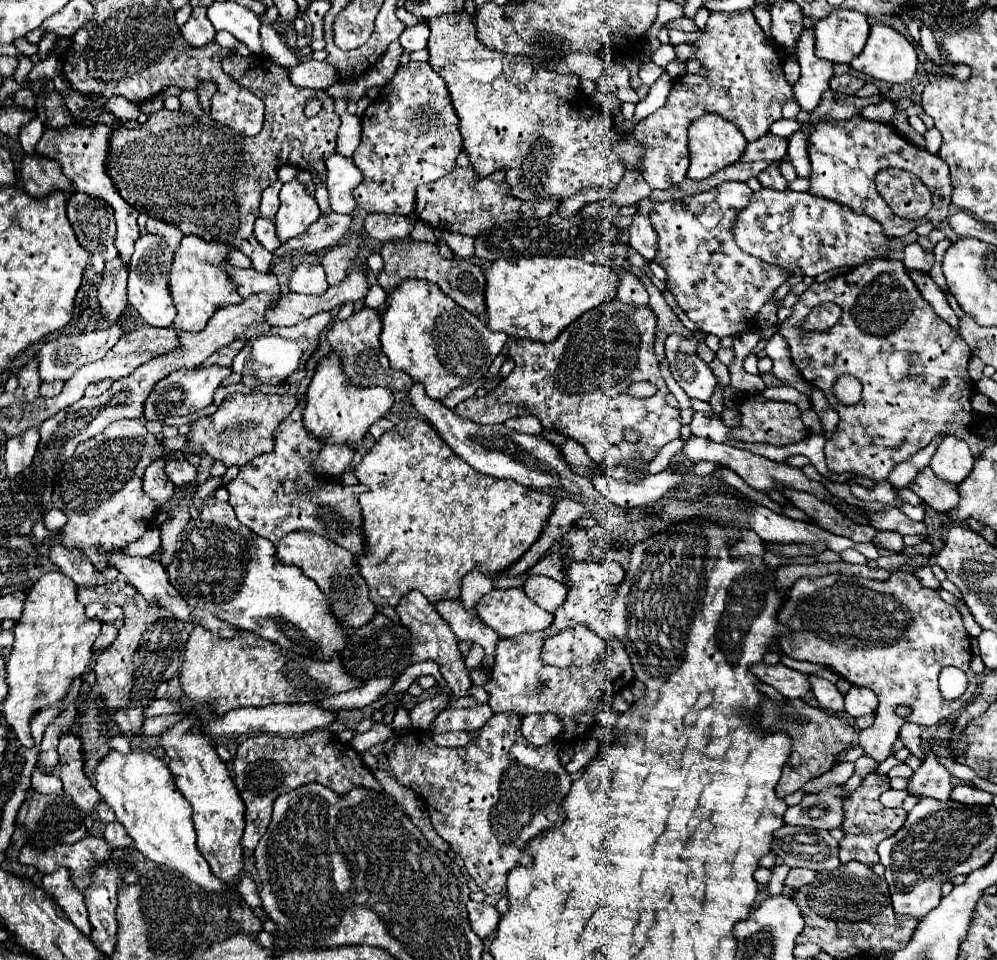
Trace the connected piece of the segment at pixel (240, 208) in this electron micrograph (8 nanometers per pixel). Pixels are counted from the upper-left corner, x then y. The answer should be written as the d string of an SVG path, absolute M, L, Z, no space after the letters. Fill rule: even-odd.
M231 54L223 58L221 68L265 102L265 124L257 136L239 136L209 118L215 82L207 82L195 90L203 116L195 118L183 110L171 112L163 108L151 114L141 128L115 130L111 136L107 172L123 200L139 212L173 224L183 234L229 242L251 258L257 272L269 272L273 256L253 236L253 224L259 218L261 190L277 180L281 166L295 166L317 174L325 184L325 156L335 154L335 138L341 120L333 112L333 98L325 90L295 86L289 78L289 68L275 64L263 54ZM309 98L323 102L321 112L313 118L303 114L303 106ZM233 216L239 224L233 224Z

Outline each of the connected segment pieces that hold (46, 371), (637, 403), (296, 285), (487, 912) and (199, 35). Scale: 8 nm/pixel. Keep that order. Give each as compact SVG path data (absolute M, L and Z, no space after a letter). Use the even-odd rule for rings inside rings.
M115 324L107 330L97 330L97 332L87 332L87 334L79 334L79 336L61 336L61 338L55 338L55 340L49 340L47 344L43 344L43 348L39 350L37 354L37 360L39 360L39 376L43 382L55 382L55 380L61 380L61 382L67 382L81 366L85 364L91 364L99 358L103 358L111 346L117 344L119 336L125 332L123 326Z
M617 298L585 312L579 316L573 324L569 324L563 334L549 342L549 344L539 344L539 342L529 342L529 340L513 340L507 348L507 354L515 360L515 368L507 378L499 382L499 386L481 396L481 398L469 398L463 400L455 406L455 412L459 416L475 420L479 424L503 424L507 418L513 416L537 416L545 428L557 430L573 440L577 440L587 454L607 466L613 468L615 464L629 460L635 452L643 454L643 462L649 462L655 458L655 454L671 440L681 436L681 416L679 410L671 408L665 402L665 394L669 392L661 372L659 372L659 362L655 358L653 350L653 340L655 340L655 328L657 328L657 316L651 310L651 306L639 306L631 308L629 304L619 302ZM633 382L651 382L657 386L657 394L651 398L633 398L627 396L627 388ZM633 428L639 432L639 440L635 444L629 444L625 440L625 430Z
M299 264L289 278L289 288L300 294L323 294L329 284L321 264Z
M467 902L467 910L469 910L469 920L471 920L471 928L477 932L477 936L481 940L485 940L487 936L491 936L501 920L501 914L495 910L495 906L489 906L485 902Z
M205 8L193 10L187 24L181 28L181 34L187 40L187 44L191 44L195 48L201 48L215 38L215 28L211 28L211 22L205 16Z

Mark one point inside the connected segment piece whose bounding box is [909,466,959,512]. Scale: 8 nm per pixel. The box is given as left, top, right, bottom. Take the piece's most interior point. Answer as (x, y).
(941, 496)

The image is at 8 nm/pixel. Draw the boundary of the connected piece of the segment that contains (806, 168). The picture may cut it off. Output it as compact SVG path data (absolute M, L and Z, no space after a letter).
M797 130L788 139L787 153L799 176L809 176L811 172L811 162L807 160L807 134L807 130Z

